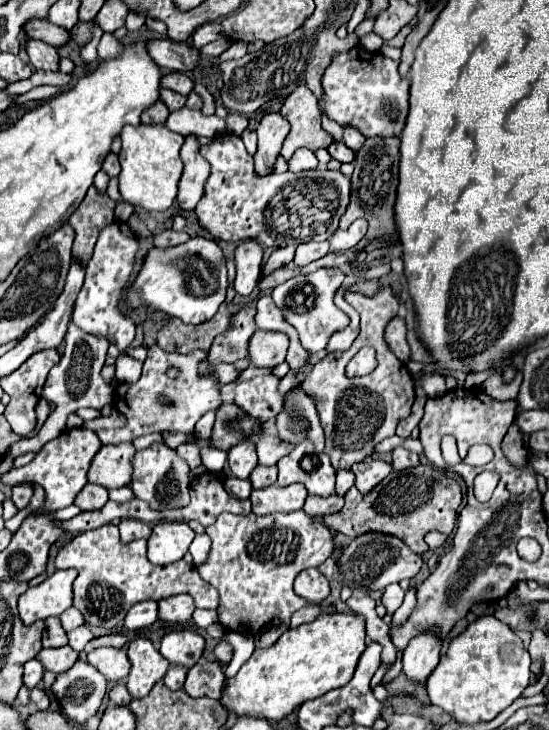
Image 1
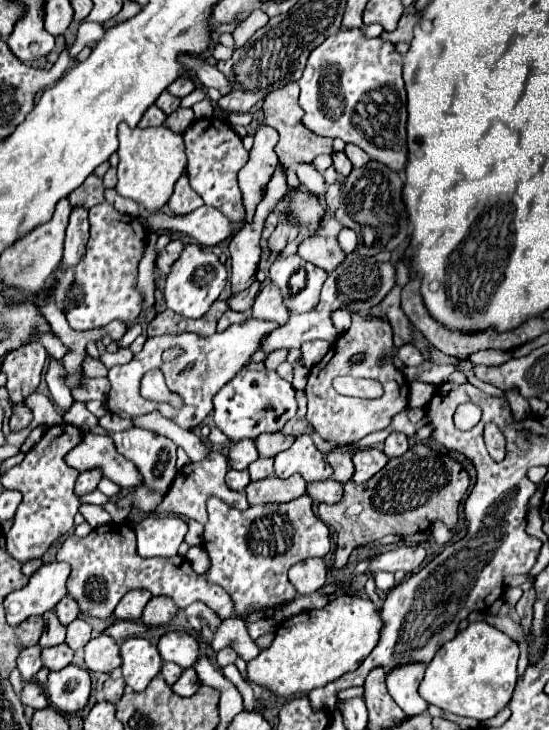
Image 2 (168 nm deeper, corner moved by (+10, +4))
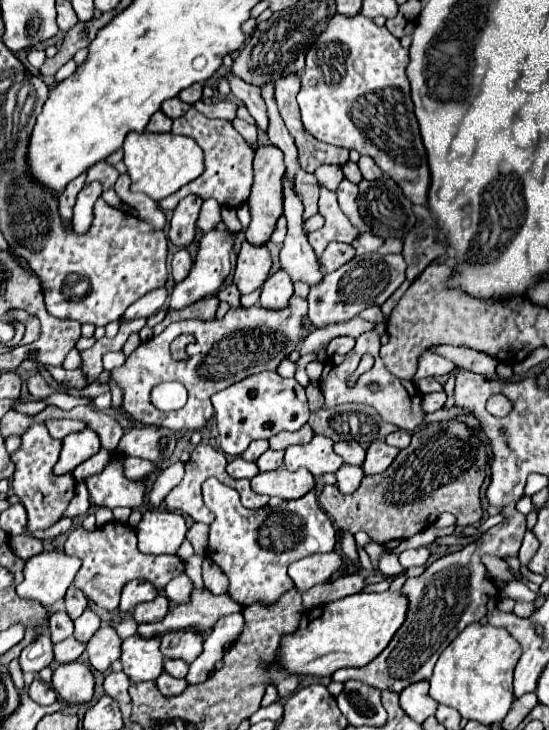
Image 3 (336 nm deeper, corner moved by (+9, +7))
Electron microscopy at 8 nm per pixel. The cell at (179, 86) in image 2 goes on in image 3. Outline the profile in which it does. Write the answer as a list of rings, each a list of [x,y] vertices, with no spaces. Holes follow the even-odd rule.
[[[193,84],[191,88],[187,88],[187,90],[183,90],[183,92],[179,94],[179,98],[181,98],[183,102],[187,102],[187,104],[199,102],[201,96],[203,96],[203,84]]]

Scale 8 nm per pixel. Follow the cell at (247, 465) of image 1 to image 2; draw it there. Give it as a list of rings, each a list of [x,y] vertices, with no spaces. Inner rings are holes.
[[[242,439],[240,443],[232,443],[228,449],[228,463],[232,469],[246,469],[256,459],[258,451],[252,439]]]

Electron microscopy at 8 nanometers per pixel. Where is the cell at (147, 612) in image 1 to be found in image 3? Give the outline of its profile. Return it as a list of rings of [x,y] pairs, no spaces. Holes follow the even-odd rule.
[[[131,580],[131,582],[125,584],[125,588],[123,588],[119,610],[121,610],[121,612],[131,612],[137,604],[155,600],[157,594],[159,594],[159,592],[157,592],[157,588],[153,588],[153,584],[145,582],[145,580]]]

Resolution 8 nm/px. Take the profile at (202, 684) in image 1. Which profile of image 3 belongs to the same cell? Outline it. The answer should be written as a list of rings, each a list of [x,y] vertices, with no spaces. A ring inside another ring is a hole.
[[[163,672],[157,680],[155,680],[155,686],[159,688],[161,694],[165,696],[175,696],[179,692],[183,692],[187,688],[187,680],[185,678],[173,678],[169,676],[167,672]]]

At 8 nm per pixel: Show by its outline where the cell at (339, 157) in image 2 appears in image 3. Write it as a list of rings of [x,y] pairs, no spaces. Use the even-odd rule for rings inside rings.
[[[347,162],[347,164],[343,166],[343,172],[345,172],[345,178],[347,178],[347,180],[351,180],[353,184],[359,184],[359,182],[363,180],[361,170],[359,170],[359,166],[357,166],[355,162]]]

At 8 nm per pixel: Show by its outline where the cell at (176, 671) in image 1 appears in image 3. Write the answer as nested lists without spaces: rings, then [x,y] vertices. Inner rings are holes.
[[[165,660],[163,668],[165,668],[165,672],[171,674],[173,678],[185,678],[189,666],[187,666],[187,662],[183,662],[183,660]]]

